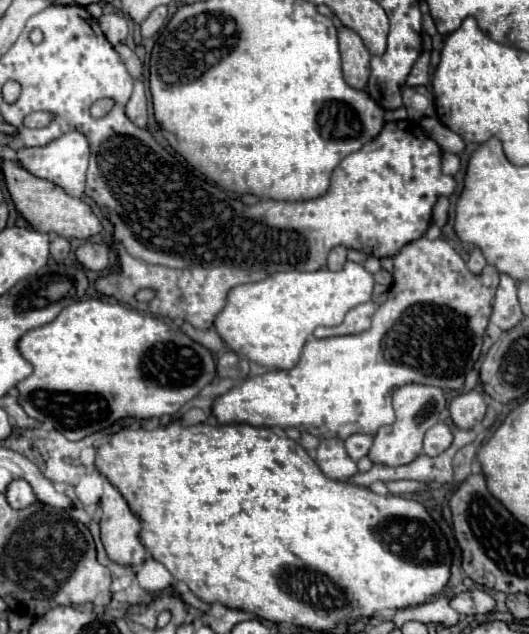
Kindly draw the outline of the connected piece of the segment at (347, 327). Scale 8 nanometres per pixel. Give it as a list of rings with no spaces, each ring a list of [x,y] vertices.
[[[368,301],[368,303],[362,303],[358,307],[354,307],[342,325],[336,325],[336,327],[318,327],[314,331],[314,337],[336,337],[336,335],[356,335],[356,333],[362,333],[370,327],[370,321],[372,321],[372,315],[376,311],[376,303]]]

